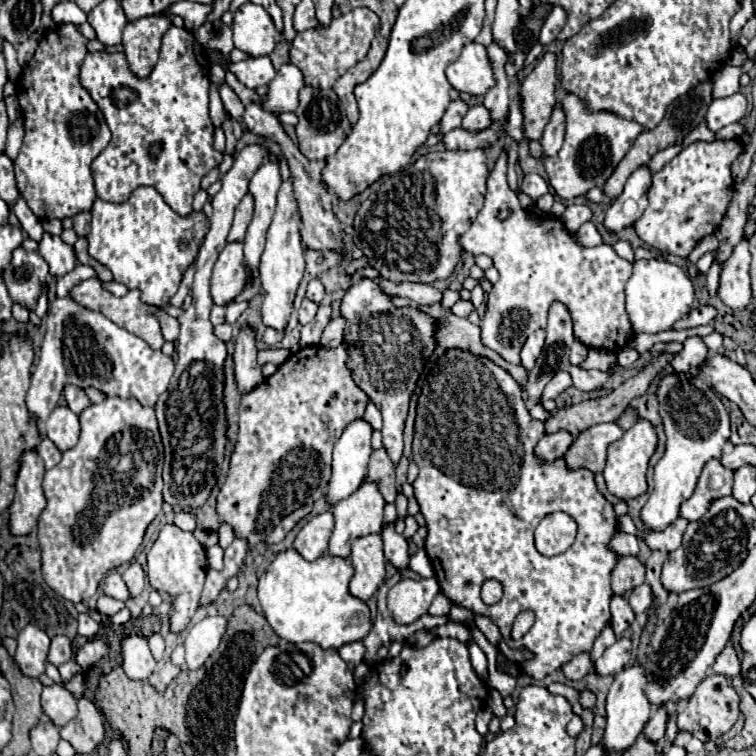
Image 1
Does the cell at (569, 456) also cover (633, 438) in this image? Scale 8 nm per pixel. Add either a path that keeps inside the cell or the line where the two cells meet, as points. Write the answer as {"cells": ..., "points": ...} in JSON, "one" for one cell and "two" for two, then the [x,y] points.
{"cells":"two","points":[[603,473],[603,470],[606,466],[607,448],[613,442],[616,442],[617,440],[619,440],[619,438],[622,438],[624,431]]}

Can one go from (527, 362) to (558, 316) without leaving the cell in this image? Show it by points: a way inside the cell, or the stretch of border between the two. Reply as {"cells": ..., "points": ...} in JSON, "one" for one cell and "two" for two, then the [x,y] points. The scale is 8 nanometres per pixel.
{"cells":"two","points":[[528,371],[531,371],[534,368],[537,358],[541,355],[544,346],[544,341],[546,338],[546,329]]}

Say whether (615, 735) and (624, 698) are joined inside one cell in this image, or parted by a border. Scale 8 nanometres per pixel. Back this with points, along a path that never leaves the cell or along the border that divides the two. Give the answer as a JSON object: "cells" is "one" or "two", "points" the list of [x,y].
{"cells":"one","points":[[616,724]]}

